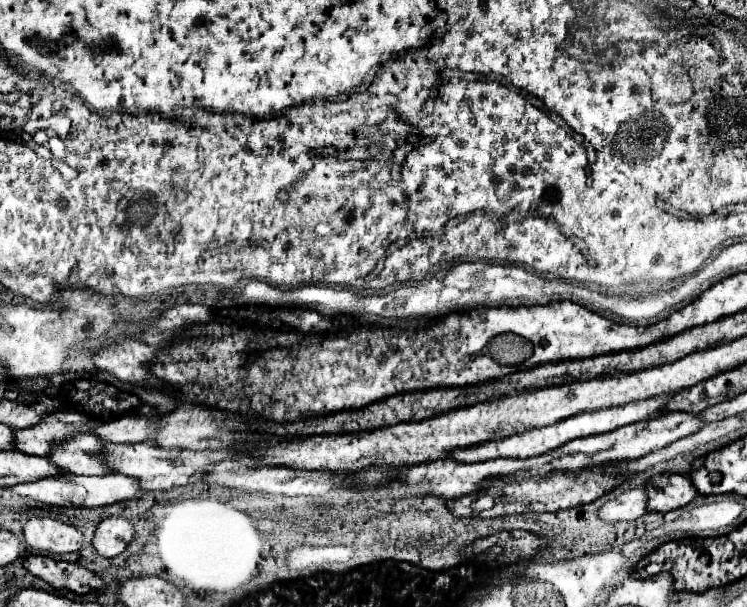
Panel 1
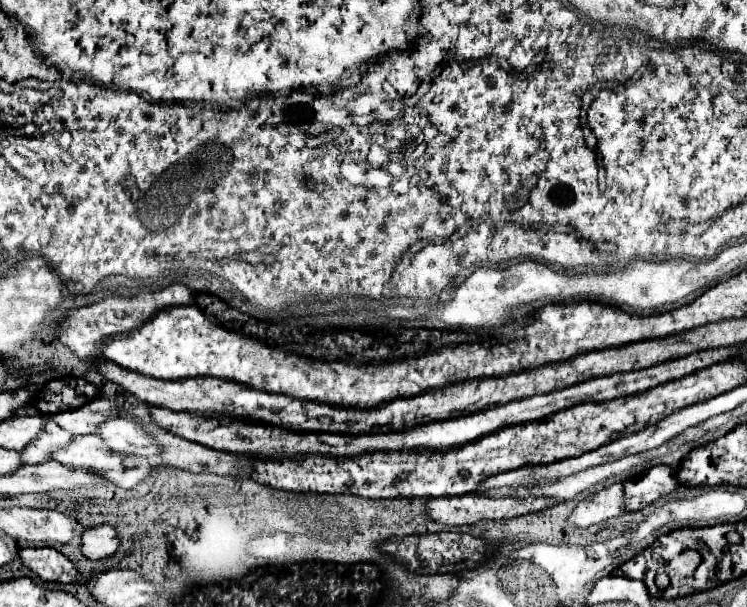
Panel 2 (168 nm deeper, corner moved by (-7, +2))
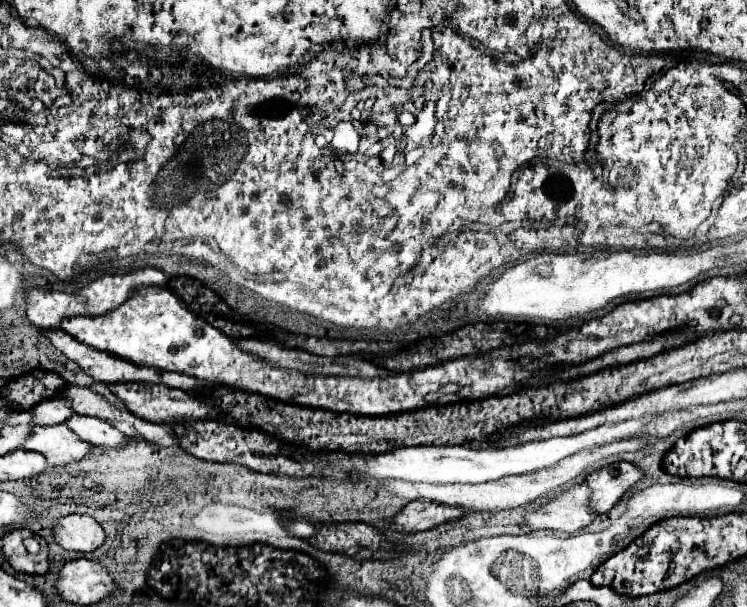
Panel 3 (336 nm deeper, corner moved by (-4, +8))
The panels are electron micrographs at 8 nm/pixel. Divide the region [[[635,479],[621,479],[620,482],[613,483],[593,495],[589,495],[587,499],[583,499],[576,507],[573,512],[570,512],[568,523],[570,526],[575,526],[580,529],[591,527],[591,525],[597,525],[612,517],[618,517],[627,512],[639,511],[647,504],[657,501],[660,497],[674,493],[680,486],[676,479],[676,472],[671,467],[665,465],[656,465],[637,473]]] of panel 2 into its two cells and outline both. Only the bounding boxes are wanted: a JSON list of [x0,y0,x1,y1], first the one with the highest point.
[[621,465,680,512],[568,481,624,529]]

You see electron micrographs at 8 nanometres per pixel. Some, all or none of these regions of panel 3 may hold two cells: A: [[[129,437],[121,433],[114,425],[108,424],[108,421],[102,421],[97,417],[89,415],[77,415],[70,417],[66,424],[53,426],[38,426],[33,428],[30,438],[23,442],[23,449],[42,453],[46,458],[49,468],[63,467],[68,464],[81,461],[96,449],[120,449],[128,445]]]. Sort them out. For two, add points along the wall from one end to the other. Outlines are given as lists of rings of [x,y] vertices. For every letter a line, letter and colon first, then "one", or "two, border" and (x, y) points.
A: two, border (64, 424), (82, 440), (86, 440), (96, 448)

